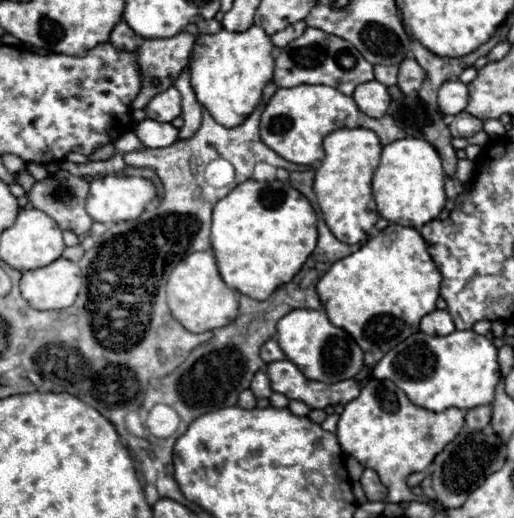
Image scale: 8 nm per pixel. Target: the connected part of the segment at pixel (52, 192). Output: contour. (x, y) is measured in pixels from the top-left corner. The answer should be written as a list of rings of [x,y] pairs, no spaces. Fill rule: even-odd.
[[[59,170],[55,174],[51,174],[49,178],[45,178],[43,182],[35,182],[31,192],[27,194],[27,198],[29,198],[33,208],[37,208],[37,210],[45,212],[47,216],[51,216],[59,224],[61,230],[71,230],[77,236],[83,236],[83,234],[89,234],[91,224],[93,224],[91,216],[85,212],[87,194],[89,194],[89,182],[87,180]]]

